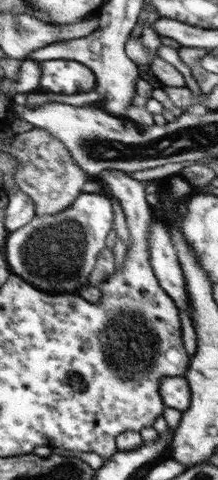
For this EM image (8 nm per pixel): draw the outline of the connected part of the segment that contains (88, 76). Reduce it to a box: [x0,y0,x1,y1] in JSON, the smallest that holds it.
[40,59,97,95]

